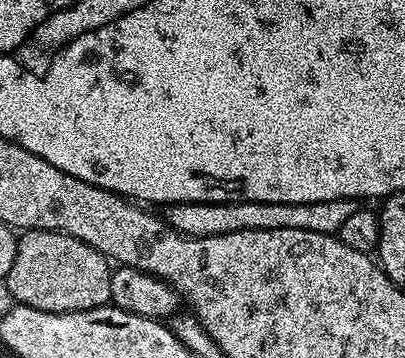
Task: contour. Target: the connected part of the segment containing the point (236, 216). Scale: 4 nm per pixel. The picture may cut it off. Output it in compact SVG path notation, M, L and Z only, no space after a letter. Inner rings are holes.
M336 198L332 202L308 202L307 204L289 204L288 202L236 202L235 204L167 204L164 219L172 230L181 236L215 236L232 234L243 230L312 230L316 234L335 235L345 220L356 214L360 207L357 200Z

